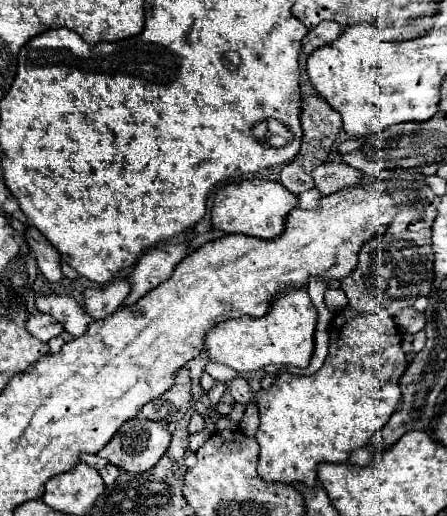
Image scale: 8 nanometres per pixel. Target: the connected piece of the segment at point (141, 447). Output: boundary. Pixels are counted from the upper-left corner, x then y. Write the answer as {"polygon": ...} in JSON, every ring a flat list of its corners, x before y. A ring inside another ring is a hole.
{"polygon":[[134,417,134,419,128,419,120,427,120,431,116,431,116,435,110,439,110,443,102,451,98,451,98,455,108,459,112,465,116,465,122,471,144,473,144,471,148,471,150,467,154,467,160,461,160,457,164,455,164,451,170,445,170,437,172,435,164,425,160,425,156,421]]}

